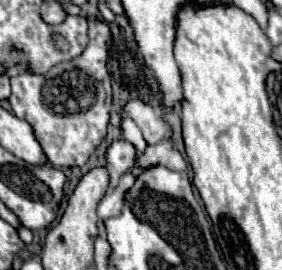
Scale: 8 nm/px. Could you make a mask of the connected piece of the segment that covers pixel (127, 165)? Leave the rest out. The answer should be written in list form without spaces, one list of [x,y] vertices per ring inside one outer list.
[[[113,140],[105,152],[105,168],[109,170],[109,186],[115,188],[117,180],[125,172],[133,172],[135,176],[141,172],[141,168],[135,168],[135,148],[127,140]]]

